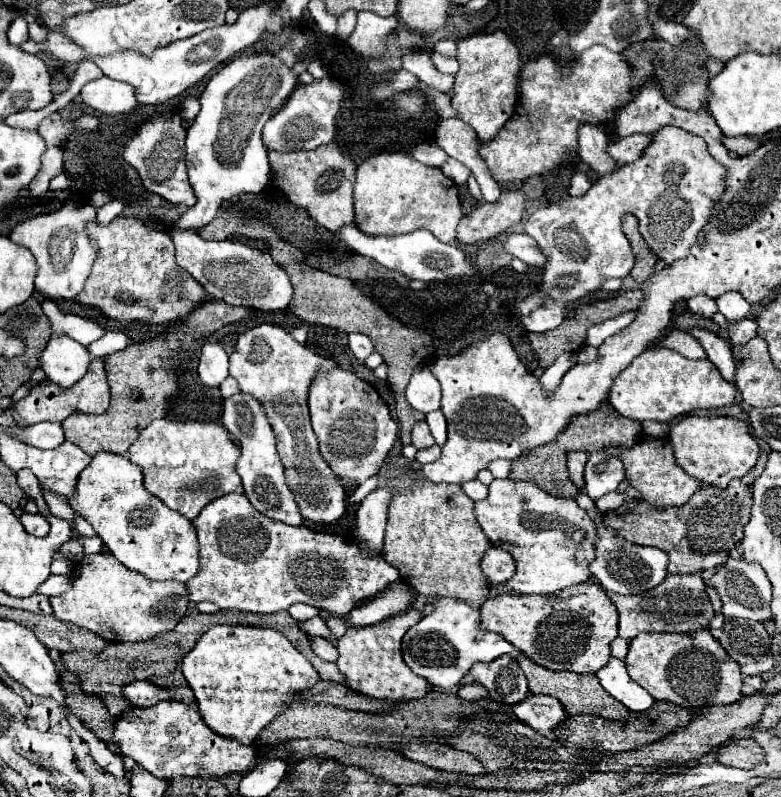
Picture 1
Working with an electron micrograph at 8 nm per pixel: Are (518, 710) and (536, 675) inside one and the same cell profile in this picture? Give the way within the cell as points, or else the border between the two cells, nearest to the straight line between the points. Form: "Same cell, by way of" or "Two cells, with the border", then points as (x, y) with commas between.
Two cells, with the border (530, 694), (552, 696), (552, 698), (557, 698), (562, 703), (562, 706), (564, 706), (569, 716)

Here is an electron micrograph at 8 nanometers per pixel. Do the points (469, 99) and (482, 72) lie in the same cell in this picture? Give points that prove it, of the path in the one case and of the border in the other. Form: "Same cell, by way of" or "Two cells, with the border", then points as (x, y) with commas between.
Same cell, by way of (466, 84)

